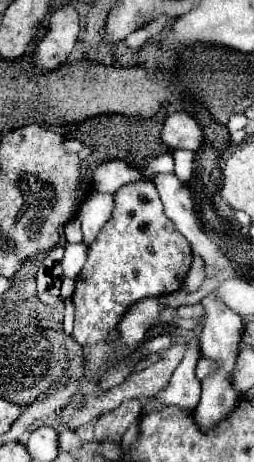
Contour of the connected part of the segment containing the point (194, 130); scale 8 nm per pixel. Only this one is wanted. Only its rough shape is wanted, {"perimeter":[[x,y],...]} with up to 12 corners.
{"perimeter":[[174,112],[162,128],[170,150],[198,150],[202,130],[186,112]]}

